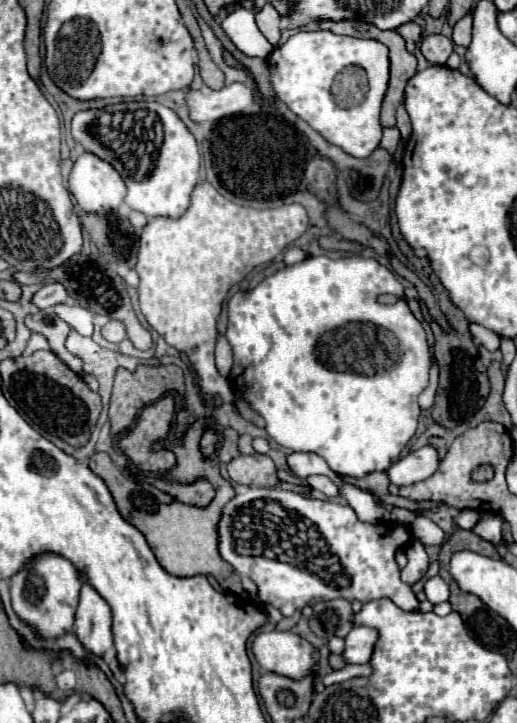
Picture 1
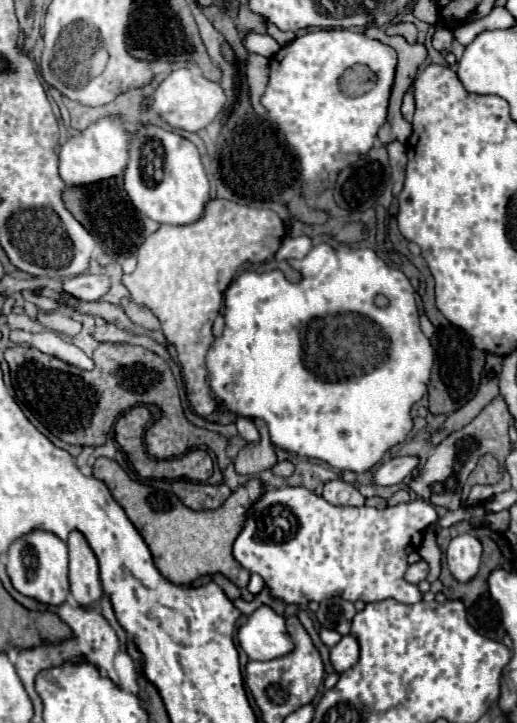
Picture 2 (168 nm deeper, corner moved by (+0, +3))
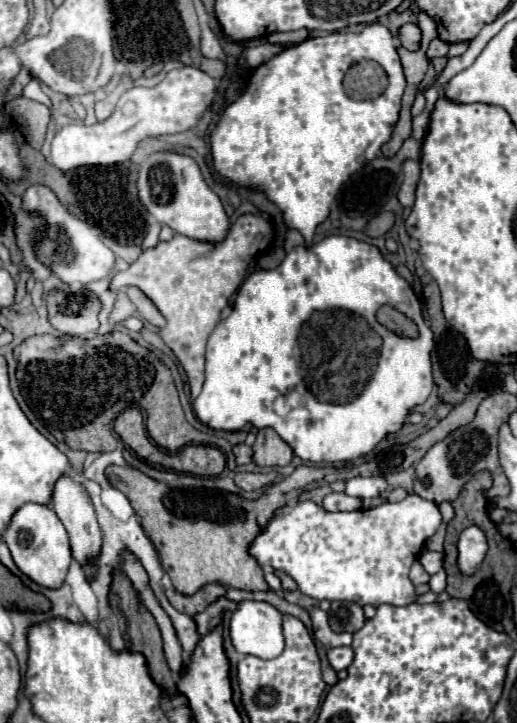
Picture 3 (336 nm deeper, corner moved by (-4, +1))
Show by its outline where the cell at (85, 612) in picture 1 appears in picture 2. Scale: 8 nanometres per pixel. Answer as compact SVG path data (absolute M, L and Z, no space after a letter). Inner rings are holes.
M70 533L70 593L82 607L100 601L102 585L98 577L98 561L80 533Z

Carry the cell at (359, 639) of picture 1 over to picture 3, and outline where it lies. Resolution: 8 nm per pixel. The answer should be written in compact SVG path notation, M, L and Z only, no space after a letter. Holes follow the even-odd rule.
M330 647L326 651L326 657L328 657L328 663L332 665L334 671L342 671L352 663L354 651L350 647Z

